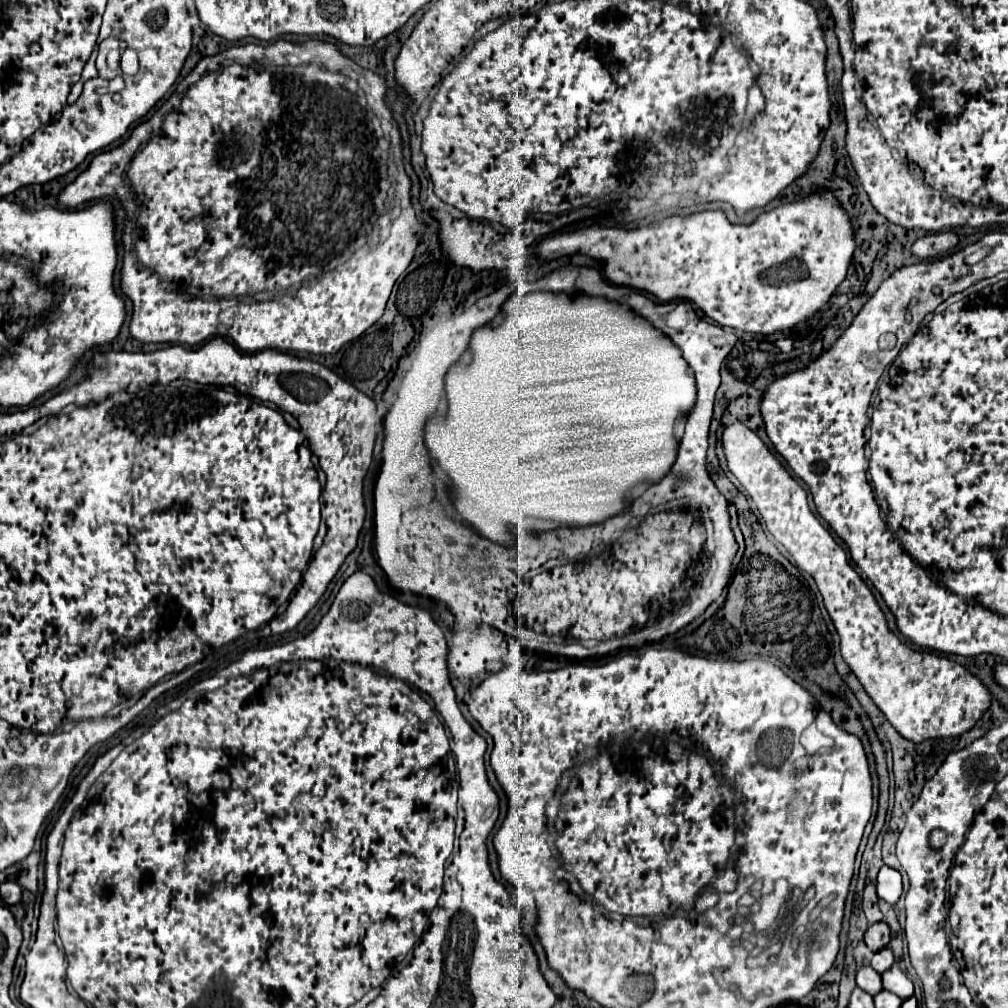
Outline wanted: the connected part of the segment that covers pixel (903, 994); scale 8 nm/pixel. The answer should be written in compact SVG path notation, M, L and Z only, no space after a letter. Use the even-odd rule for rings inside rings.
M897 963L883 973L883 989L895 993L895 995L901 997L901 999L907 999L907 997L913 995L913 983L911 983L911 979L899 969Z

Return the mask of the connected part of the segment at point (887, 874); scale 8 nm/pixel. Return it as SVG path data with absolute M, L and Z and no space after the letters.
M883 865L879 875L877 875L877 895L895 905L897 899L901 897L901 891L903 891L903 885L901 885L901 873L889 865Z

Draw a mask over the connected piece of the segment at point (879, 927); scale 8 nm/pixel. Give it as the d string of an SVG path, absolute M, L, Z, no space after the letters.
M885 921L873 923L865 933L865 943L871 951L877 951L877 949L889 945L889 925Z

